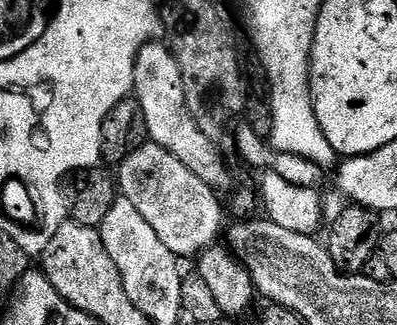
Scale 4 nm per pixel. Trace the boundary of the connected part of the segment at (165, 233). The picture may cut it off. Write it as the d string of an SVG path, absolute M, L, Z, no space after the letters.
M150 140L135 149L129 157L118 165L117 186L122 197L127 198L133 208L149 223L149 228L161 239L161 244L180 259L198 256L204 250L214 247L223 230L223 206L219 203L220 195L214 189L202 183L197 176L189 172L180 160L171 155L165 148Z

